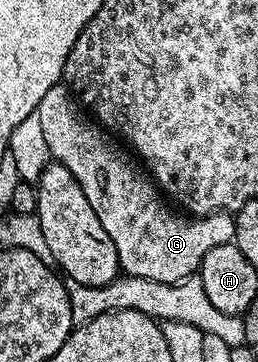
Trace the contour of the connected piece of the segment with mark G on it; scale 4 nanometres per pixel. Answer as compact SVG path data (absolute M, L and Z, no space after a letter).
M58 83L51 87L51 91L39 99L36 112L50 158L67 167L83 187L91 211L99 215L103 231L107 231L111 243L115 243L117 264L124 276L155 279L159 283L185 281L200 270L203 255L207 255L211 247L228 245L236 238L234 214L186 215L174 208L152 176L82 108L68 85Z

